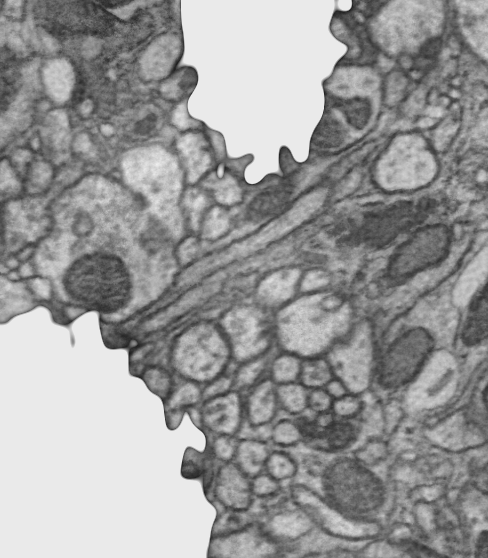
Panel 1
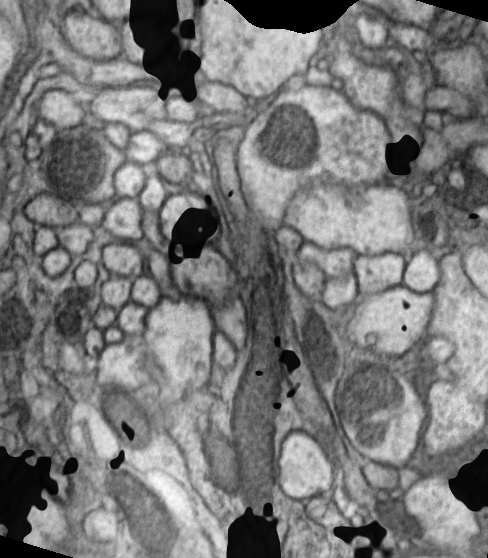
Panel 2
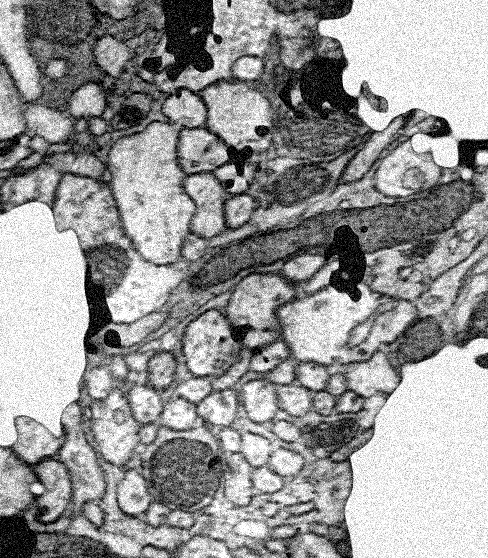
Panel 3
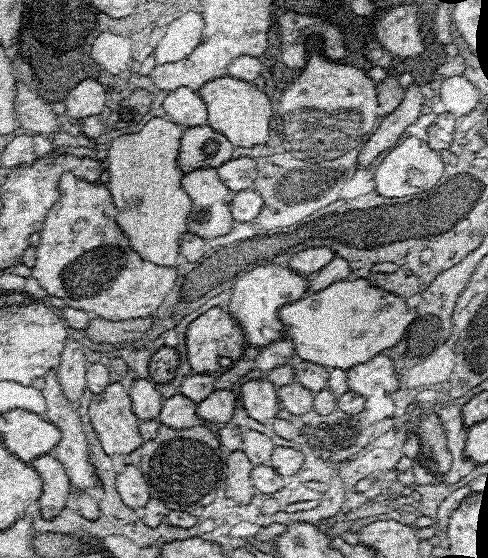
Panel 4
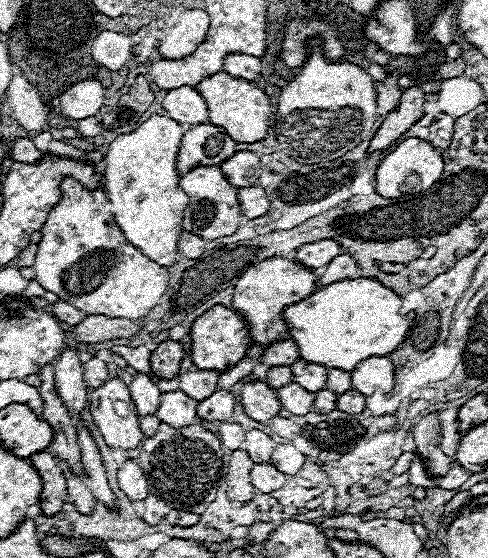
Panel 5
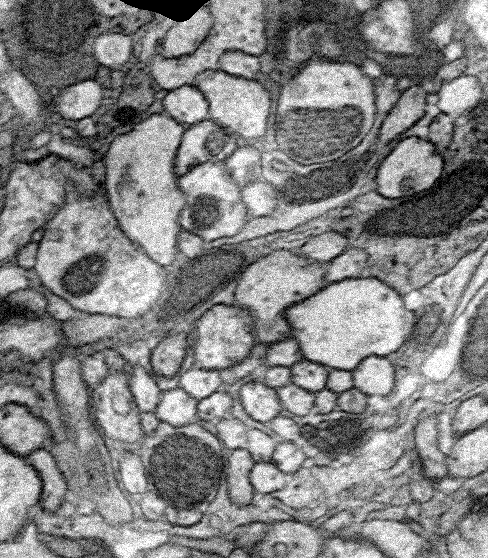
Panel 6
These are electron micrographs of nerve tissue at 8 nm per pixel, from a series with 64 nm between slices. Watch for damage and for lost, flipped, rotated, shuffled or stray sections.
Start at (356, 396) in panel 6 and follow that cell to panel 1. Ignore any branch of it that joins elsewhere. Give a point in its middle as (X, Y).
(348, 407)

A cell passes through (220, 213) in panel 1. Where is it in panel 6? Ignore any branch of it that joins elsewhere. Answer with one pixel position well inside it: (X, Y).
(261, 197)

